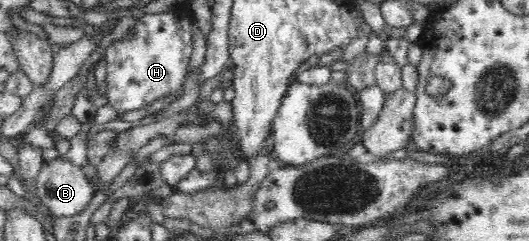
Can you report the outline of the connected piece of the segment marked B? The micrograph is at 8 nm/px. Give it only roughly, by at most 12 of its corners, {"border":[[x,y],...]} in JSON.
{"border":[[44,160],[36,195],[58,219],[81,213],[94,193],[82,167]]}

